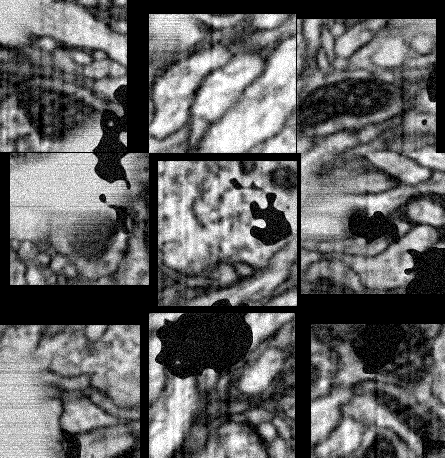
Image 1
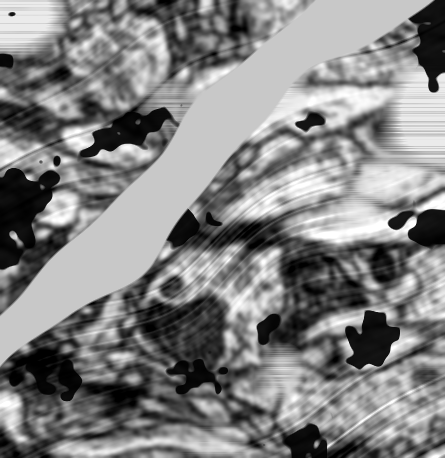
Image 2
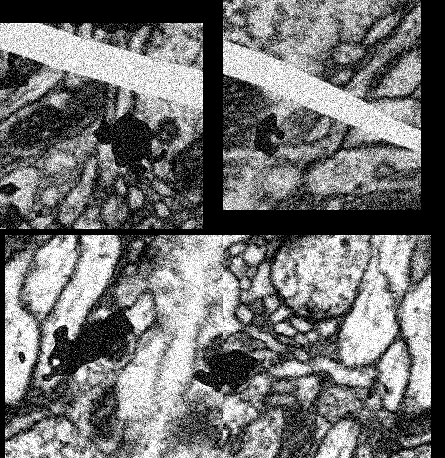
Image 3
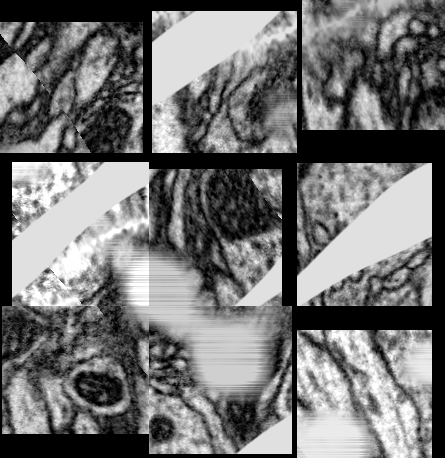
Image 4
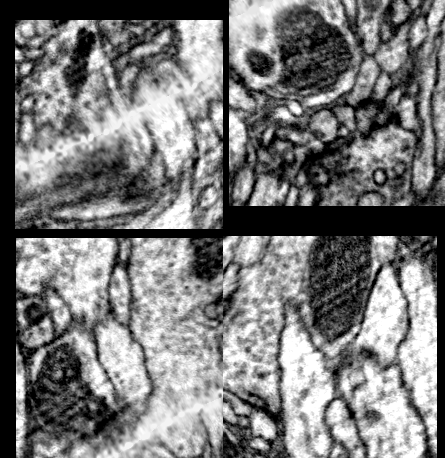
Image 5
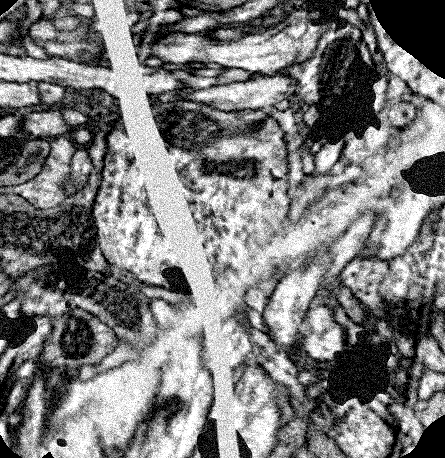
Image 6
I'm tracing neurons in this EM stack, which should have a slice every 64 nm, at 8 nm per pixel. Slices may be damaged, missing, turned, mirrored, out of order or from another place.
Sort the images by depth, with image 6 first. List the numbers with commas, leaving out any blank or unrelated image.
6, 1, 4, 3, 2, 5

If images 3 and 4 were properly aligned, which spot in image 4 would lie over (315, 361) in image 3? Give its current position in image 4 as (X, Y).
(382, 48)

